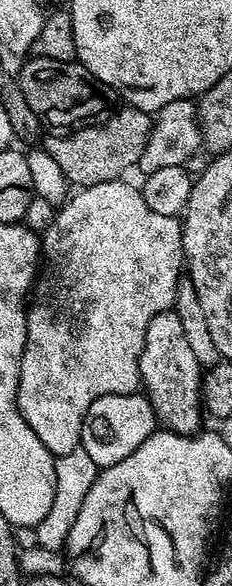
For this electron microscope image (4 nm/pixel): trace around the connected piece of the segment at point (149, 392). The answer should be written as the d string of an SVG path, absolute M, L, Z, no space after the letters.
M166 310L158 311L158 318L154 318L154 322L150 322L150 326L146 328L146 342L140 355L142 388L148 401L152 403L152 409L156 416L158 415L158 402L162 402L162 406L166 404L168 410L174 410L174 418L176 418L176 410L178 410L178 420L198 421L198 416L206 416L205 409L202 407L202 367L198 359L194 358L189 343L186 342L184 330L162 330L164 326L158 326L158 324L164 324L162 322L164 318L166 318Z

